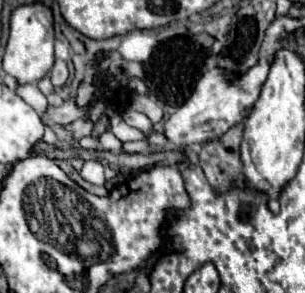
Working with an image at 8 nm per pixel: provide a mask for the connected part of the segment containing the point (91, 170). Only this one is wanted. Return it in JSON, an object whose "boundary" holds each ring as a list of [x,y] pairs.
{"boundary":[[[89,160],[83,164],[83,168],[79,170],[81,178],[91,182],[91,184],[99,184],[103,186],[105,184],[105,176],[103,176],[103,164],[101,162],[95,162],[95,160]]]}

